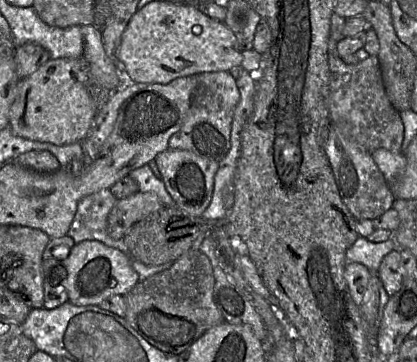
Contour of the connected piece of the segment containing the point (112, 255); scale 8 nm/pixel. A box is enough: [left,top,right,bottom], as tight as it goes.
[55,241,139,306]

